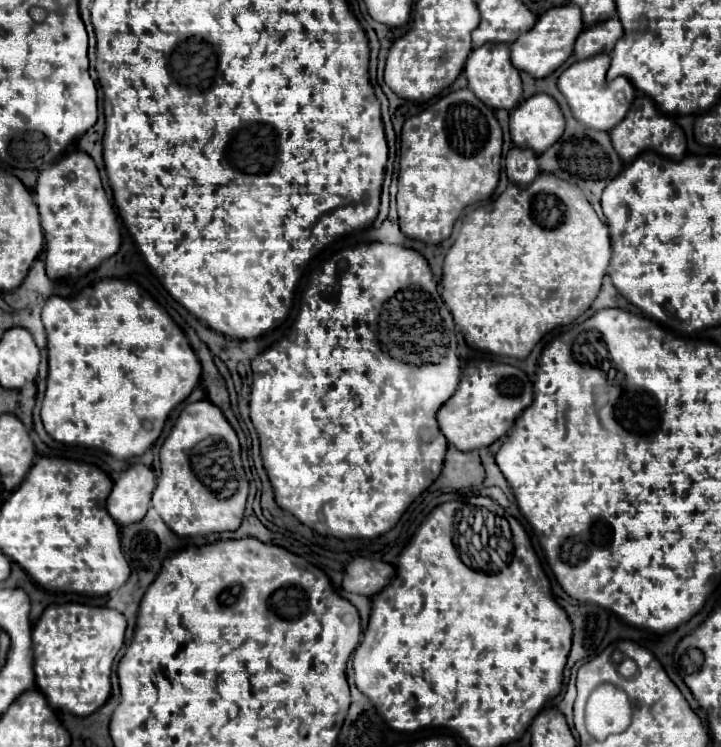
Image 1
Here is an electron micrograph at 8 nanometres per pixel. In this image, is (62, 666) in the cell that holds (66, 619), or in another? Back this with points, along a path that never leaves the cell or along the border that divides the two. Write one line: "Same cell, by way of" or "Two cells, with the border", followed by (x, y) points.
Same cell, by way of (49, 654)

